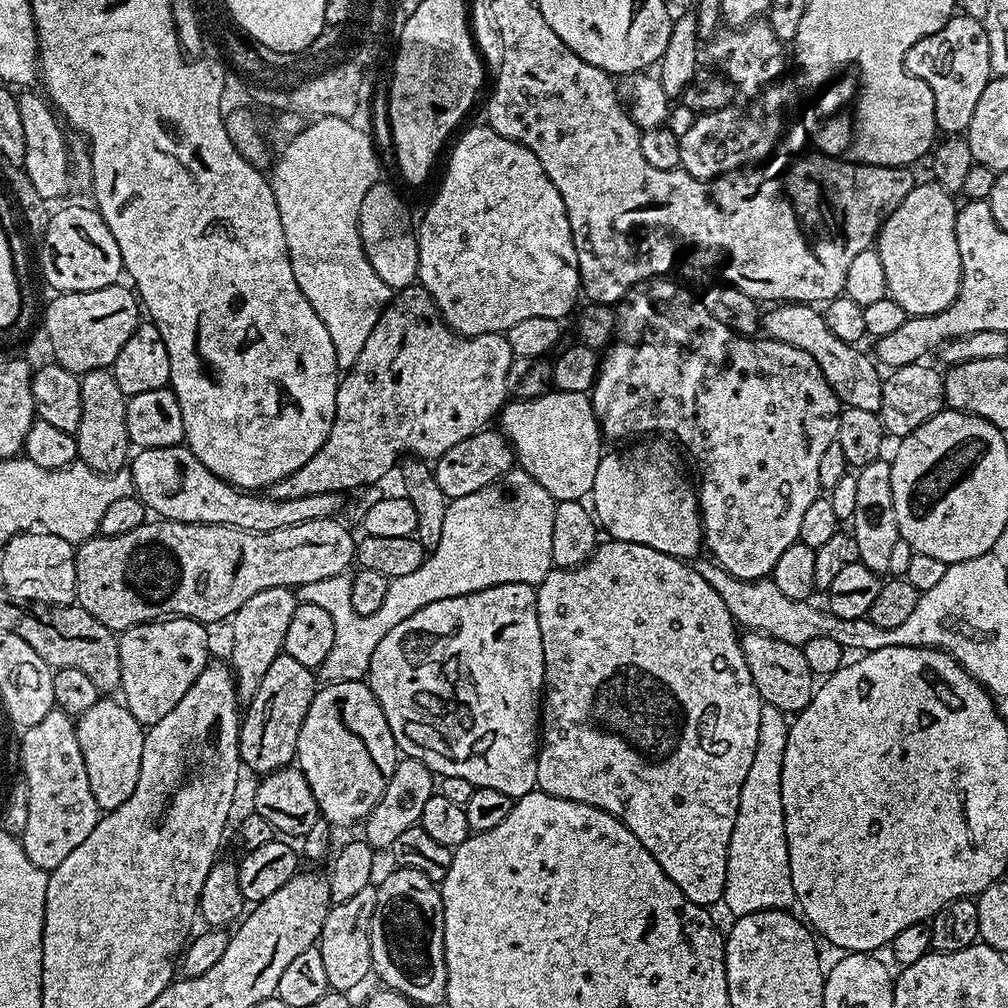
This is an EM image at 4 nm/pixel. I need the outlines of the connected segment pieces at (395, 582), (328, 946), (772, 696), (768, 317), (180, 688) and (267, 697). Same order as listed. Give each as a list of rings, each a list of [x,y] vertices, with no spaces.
[[[512,470],[509,474],[492,485],[486,486],[484,489],[478,490],[476,493],[467,494],[457,500],[452,500],[445,511],[443,519],[442,538],[436,549],[430,552],[422,566],[418,566],[418,570],[414,570],[414,574],[406,574],[402,578],[394,578],[388,581],[388,589],[386,590],[386,598],[382,599],[382,604],[374,614],[358,614],[351,605],[351,579],[347,575],[335,576],[334,578],[322,578],[322,582],[306,582],[306,586],[295,589],[297,601],[302,604],[313,604],[314,606],[322,606],[322,610],[326,610],[326,614],[330,614],[330,622],[334,622],[334,646],[332,652],[326,654],[326,658],[320,664],[318,676],[324,682],[346,682],[347,680],[364,680],[368,674],[370,666],[370,658],[374,654],[374,650],[378,650],[378,642],[382,642],[382,638],[386,638],[386,634],[390,634],[390,630],[394,630],[394,626],[398,626],[398,622],[406,622],[406,618],[410,618],[410,614],[418,614],[418,610],[422,610],[422,606],[430,606],[430,602],[438,602],[442,598],[458,598],[462,594],[474,594],[478,590],[486,590],[490,586],[502,586],[503,584],[530,584],[539,586],[546,578],[546,574],[552,571],[554,565],[552,562],[552,547],[554,546],[554,510],[557,501],[552,499],[552,495],[544,489],[543,486],[535,480],[534,477],[528,476],[523,470]]]
[[[370,886],[346,902],[333,904],[326,914],[326,922],[322,922],[318,947],[326,969],[326,982],[331,991],[351,993],[351,988],[358,987],[368,975],[373,975],[370,926],[374,918],[375,901],[376,888]]]
[[[751,630],[740,636],[740,645],[746,658],[746,666],[750,666],[754,686],[763,703],[774,706],[786,714],[795,714],[801,712],[811,702],[814,677],[810,665],[806,662],[803,647]]]
[[[780,302],[769,312],[765,311],[762,316],[762,328],[771,339],[780,340],[784,344],[794,346],[798,350],[806,350],[818,362],[822,374],[828,385],[834,390],[834,394],[840,400],[841,405],[858,410],[870,410],[879,413],[882,406],[882,379],[881,369],[877,361],[871,355],[868,356],[854,344],[842,342],[830,332],[830,326],[826,326],[824,313],[819,307],[799,302]]]
[[[161,618],[136,624],[119,633],[119,691],[124,692],[122,702],[141,726],[162,722],[162,718],[182,702],[182,694],[194,686],[198,674],[208,667],[208,632],[209,629],[199,620]]]
[[[283,654],[278,657],[277,660],[268,667],[268,672],[262,677],[262,686],[258,686],[258,690],[254,694],[254,698],[247,701],[246,711],[243,713],[240,721],[240,763],[245,769],[248,768],[252,772],[260,772],[259,774],[267,774],[270,772],[277,772],[280,768],[287,768],[295,761],[296,747],[298,746],[298,734],[302,730],[302,722],[306,718],[306,710],[310,710],[310,702],[314,702],[316,693],[318,691],[318,676],[315,671],[312,670],[294,670],[292,659],[289,656]]]

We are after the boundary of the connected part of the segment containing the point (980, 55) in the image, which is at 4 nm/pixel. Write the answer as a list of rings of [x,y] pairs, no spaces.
[[[954,14],[934,34],[923,36],[904,56],[904,68],[911,76],[926,82],[934,94],[934,118],[937,129],[944,134],[964,134],[970,117],[978,106],[982,90],[992,79],[990,42],[986,38],[983,20]]]

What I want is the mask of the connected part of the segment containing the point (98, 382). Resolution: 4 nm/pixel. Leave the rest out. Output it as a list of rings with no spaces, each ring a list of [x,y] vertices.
[[[99,368],[80,376],[82,394],[82,422],[74,434],[79,463],[90,466],[90,470],[105,474],[119,473],[119,468],[129,463],[130,445],[126,434],[126,406],[128,401],[118,390],[111,371]]]

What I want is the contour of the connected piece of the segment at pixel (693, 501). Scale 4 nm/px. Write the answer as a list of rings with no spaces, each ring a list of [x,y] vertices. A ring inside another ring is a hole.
[[[640,444],[625,452],[608,452],[601,455],[598,474],[594,474],[594,486],[590,493],[591,511],[599,527],[608,531],[613,540],[634,542],[650,546],[662,554],[677,556],[688,562],[699,557],[704,542],[704,523],[700,521],[700,501],[697,489],[688,481],[686,473],[680,469],[680,456],[668,448],[655,448],[652,444]]]

